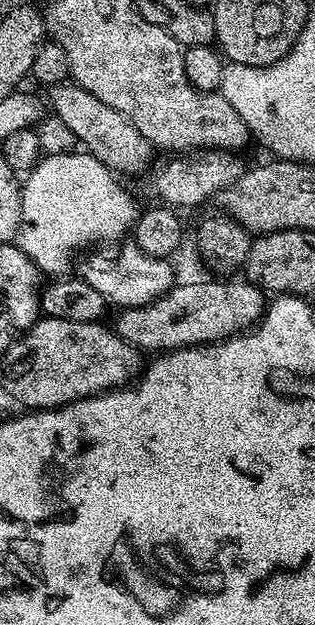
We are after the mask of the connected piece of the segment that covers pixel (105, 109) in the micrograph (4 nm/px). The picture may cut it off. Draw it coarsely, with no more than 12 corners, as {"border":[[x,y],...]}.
{"border":[[73,82],[49,111],[105,168],[134,176],[155,149],[124,114]]}

